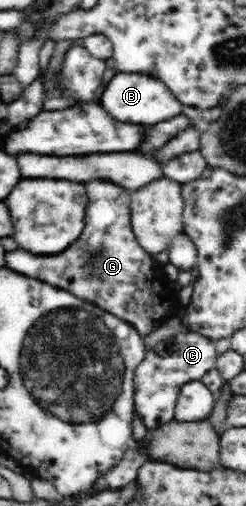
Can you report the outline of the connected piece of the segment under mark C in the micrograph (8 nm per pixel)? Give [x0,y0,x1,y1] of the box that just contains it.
[133,330,216,431]

